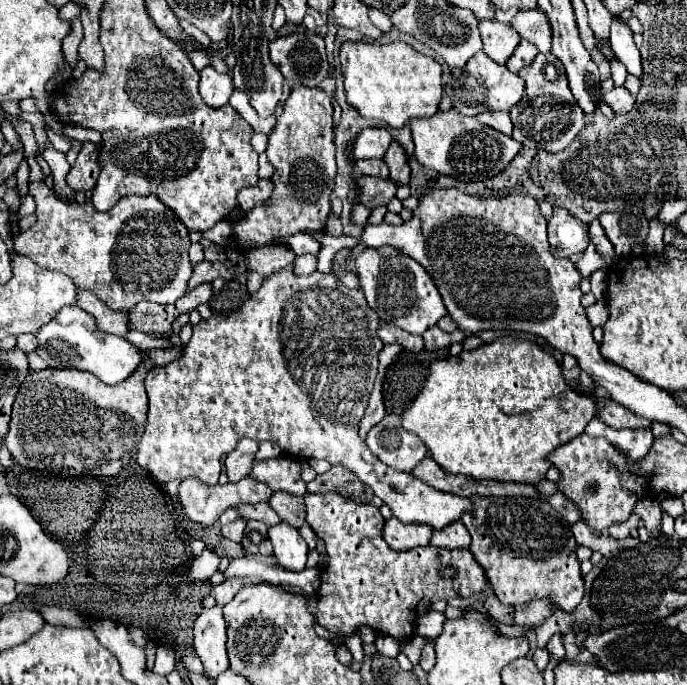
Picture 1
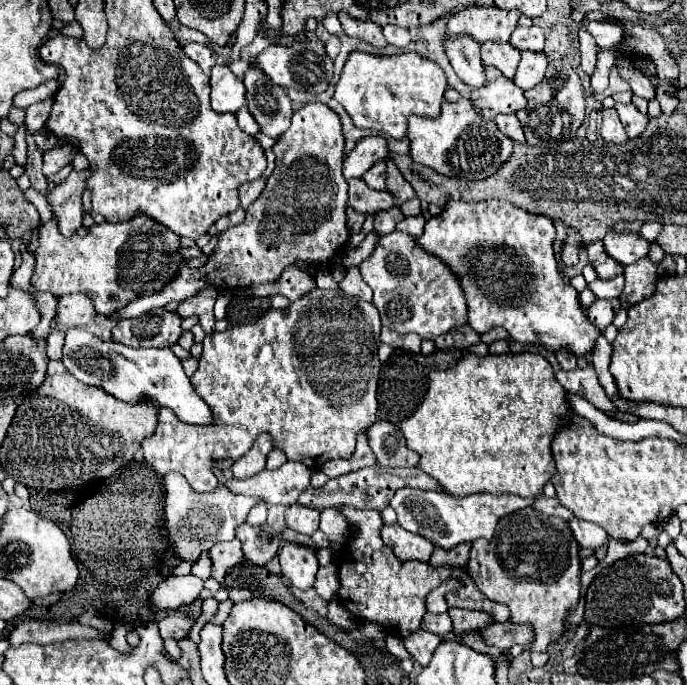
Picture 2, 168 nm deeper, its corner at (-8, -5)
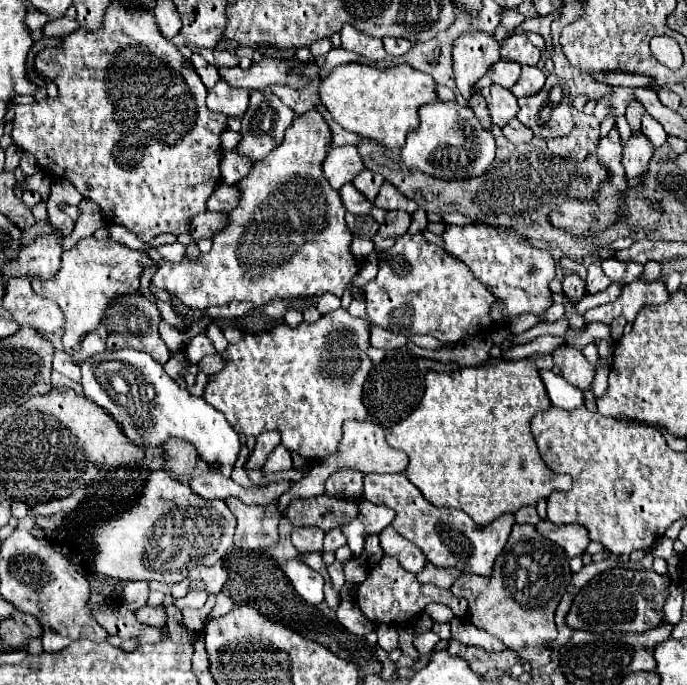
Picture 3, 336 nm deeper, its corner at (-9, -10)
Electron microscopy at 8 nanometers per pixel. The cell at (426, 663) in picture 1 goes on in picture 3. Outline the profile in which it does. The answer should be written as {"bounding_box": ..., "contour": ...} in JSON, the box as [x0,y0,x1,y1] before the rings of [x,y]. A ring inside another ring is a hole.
{"bounding_box":[413,631,439,655],"contour":[[[433,631],[419,633],[419,635],[415,635],[415,639],[413,639],[413,645],[415,645],[415,649],[417,649],[421,655],[429,655],[429,653],[435,649],[437,643],[439,643],[439,637],[437,637]]]}

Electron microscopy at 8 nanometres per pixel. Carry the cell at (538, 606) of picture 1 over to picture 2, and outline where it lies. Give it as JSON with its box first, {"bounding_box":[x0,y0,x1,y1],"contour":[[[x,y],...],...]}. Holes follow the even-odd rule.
{"bounding_box":[478,622,534,650],"contour":[[[512,622],[490,624],[478,632],[486,644],[500,650],[510,650],[516,644],[530,644],[530,638],[534,638],[534,634],[530,634],[530,626],[514,626]]]}

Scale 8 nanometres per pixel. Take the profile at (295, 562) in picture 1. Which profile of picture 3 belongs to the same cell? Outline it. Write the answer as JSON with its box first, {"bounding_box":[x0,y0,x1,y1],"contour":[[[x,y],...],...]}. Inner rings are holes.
{"bounding_box":[283,559,325,605],"contour":[[[291,559],[283,565],[283,571],[289,577],[291,585],[295,587],[295,591],[309,605],[317,605],[323,601],[325,579],[317,571],[313,571],[311,567],[307,567],[307,563],[303,563],[301,559]]]}

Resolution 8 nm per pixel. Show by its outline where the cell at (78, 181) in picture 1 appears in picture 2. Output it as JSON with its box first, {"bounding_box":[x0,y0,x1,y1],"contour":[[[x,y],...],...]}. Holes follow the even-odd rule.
{"bounding_box":[48,170,90,238],"contour":[[[90,170],[72,172],[60,186],[56,186],[48,194],[48,204],[52,206],[54,220],[58,224],[58,230],[62,236],[70,238],[74,230],[82,226],[82,192],[84,192],[84,180]]]}

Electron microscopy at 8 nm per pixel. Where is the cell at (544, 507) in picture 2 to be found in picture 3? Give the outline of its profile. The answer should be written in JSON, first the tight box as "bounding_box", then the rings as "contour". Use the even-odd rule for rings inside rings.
{"bounding_box":[515,505,539,525],"contour":[[[533,505],[521,507],[515,513],[515,523],[531,523],[531,525],[537,525],[537,521],[539,521],[539,515],[537,515],[537,509]]]}

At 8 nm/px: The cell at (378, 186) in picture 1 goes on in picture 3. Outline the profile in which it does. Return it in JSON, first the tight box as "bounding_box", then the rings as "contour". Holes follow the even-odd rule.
{"bounding_box":[339,183,373,215],"contour":[[[351,183],[341,187],[339,193],[341,193],[341,201],[349,213],[353,213],[353,215],[369,215],[371,213],[373,203],[363,193],[359,193]]]}

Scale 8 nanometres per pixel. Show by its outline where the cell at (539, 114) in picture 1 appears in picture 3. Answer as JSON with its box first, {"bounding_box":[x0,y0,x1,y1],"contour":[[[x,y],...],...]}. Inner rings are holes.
{"bounding_box":[517,75,573,139],"contour":[[[547,75],[543,89],[531,97],[519,99],[517,119],[527,125],[535,137],[557,139],[573,131],[573,115],[569,107],[569,85],[559,75]]]}

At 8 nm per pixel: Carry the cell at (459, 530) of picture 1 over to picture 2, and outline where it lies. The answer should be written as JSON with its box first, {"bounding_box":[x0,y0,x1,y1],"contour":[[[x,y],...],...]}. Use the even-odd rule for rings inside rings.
{"bounding_box":[430,546,470,568],"contour":[[[458,546],[454,550],[434,548],[434,552],[430,556],[430,566],[432,568],[440,568],[440,566],[458,568],[458,566],[464,566],[468,562],[468,552],[470,552],[470,546]]]}

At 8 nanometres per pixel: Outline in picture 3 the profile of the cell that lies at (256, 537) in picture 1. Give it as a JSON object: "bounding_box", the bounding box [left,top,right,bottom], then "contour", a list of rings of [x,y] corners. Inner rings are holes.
{"bounding_box":[225,497,279,551],"contour":[[[235,497],[227,499],[225,503],[237,519],[237,531],[234,535],[237,549],[264,551],[279,541],[279,515],[275,503],[269,503],[265,507],[245,505]]]}

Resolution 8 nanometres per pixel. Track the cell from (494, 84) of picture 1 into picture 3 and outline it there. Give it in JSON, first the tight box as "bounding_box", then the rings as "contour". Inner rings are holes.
{"bounding_box":[483,85,519,127],"contour":[[[491,85],[483,91],[485,99],[487,99],[487,109],[491,111],[491,121],[499,127],[503,127],[509,119],[513,119],[519,111],[517,105],[517,97],[511,95],[509,89],[499,87],[499,85]]]}

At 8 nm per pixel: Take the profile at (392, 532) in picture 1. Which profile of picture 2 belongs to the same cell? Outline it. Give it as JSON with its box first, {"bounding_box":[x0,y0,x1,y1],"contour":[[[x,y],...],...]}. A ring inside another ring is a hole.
{"bounding_box":[380,524,434,562],"contour":[[[398,524],[382,526],[382,534],[380,536],[382,536],[384,544],[390,546],[400,560],[428,562],[432,550],[434,550],[432,542],[428,542],[426,538],[422,538],[418,534],[410,534],[408,530],[400,528]]]}

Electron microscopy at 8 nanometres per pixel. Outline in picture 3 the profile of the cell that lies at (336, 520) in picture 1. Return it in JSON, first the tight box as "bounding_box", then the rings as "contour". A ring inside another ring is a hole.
{"bounding_box":[355,557,467,625],"contour":[[[383,557],[379,563],[367,569],[367,579],[355,587],[355,603],[365,613],[365,617],[373,623],[387,623],[387,625],[409,625],[429,603],[443,603],[451,607],[455,617],[467,619],[467,599],[457,597],[451,589],[439,589],[435,585],[419,583],[415,573],[403,571],[397,559]]]}

